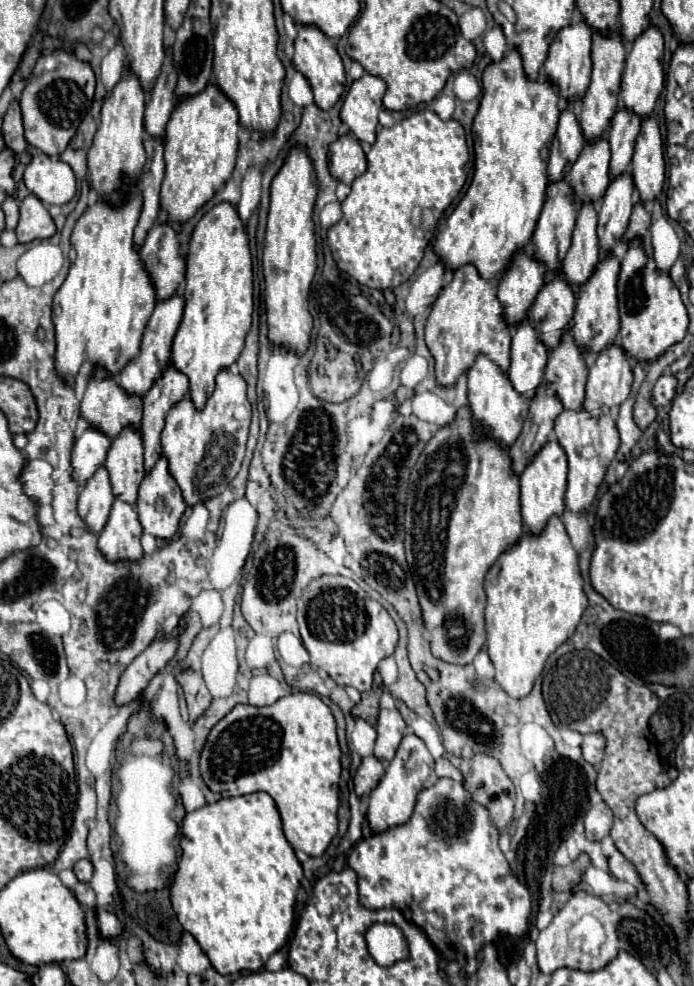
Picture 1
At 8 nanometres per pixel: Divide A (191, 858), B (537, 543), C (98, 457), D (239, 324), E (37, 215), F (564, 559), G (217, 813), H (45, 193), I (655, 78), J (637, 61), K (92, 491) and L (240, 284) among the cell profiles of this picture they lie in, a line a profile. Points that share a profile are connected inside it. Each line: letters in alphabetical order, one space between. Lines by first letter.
A G
B F
C
D L
E
H
I J
K

